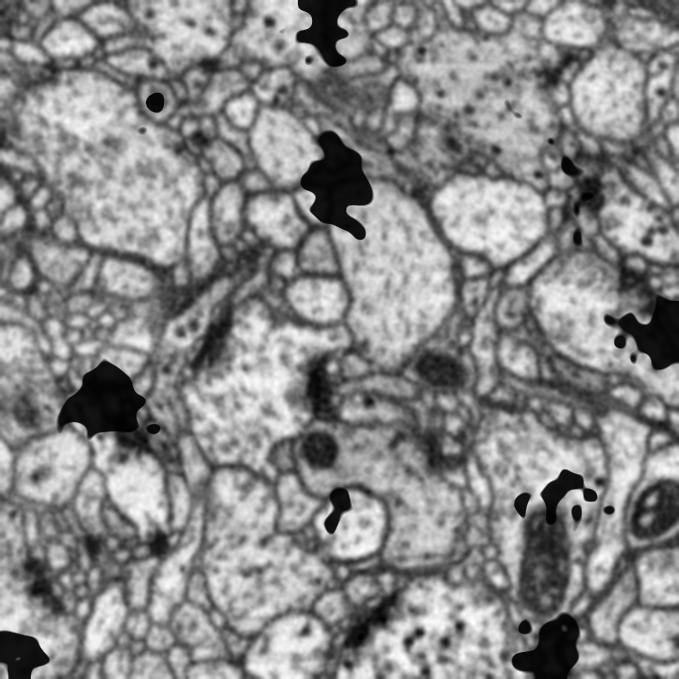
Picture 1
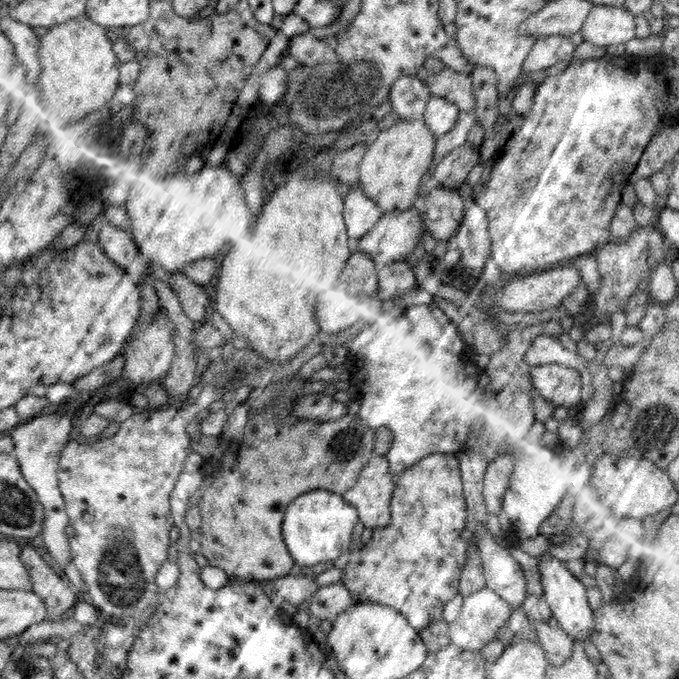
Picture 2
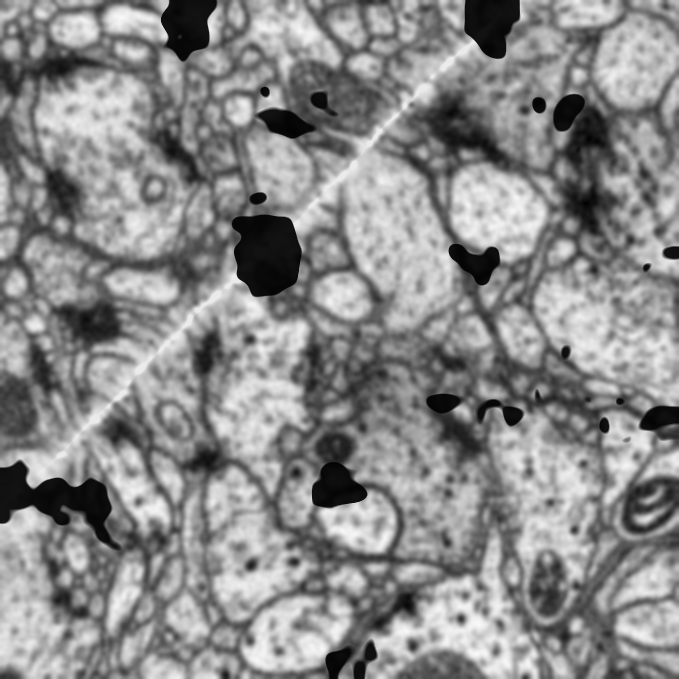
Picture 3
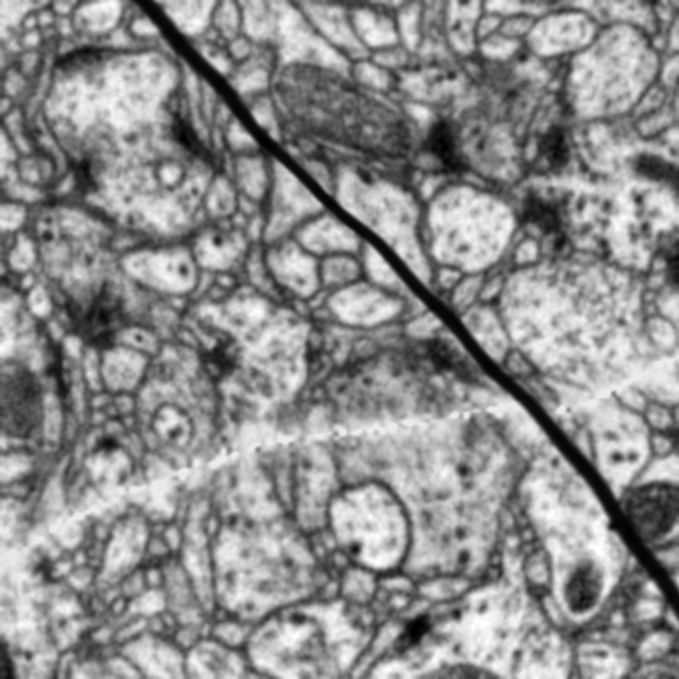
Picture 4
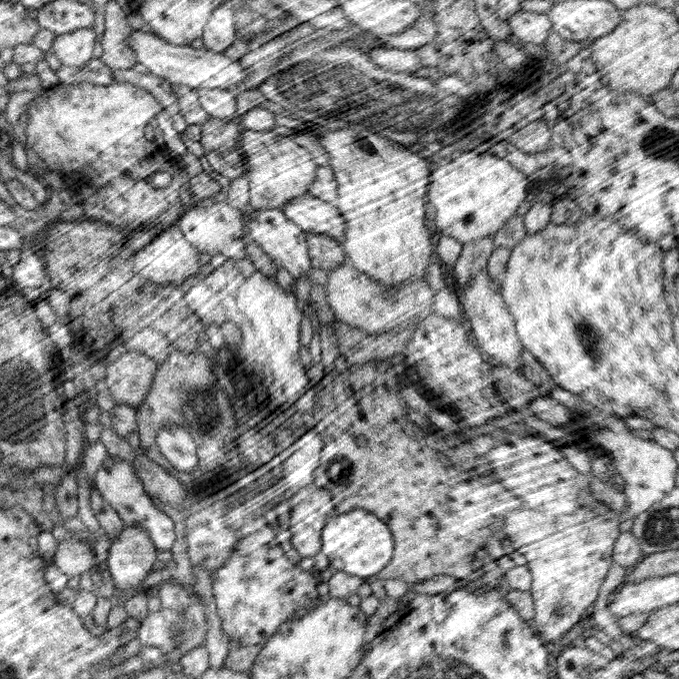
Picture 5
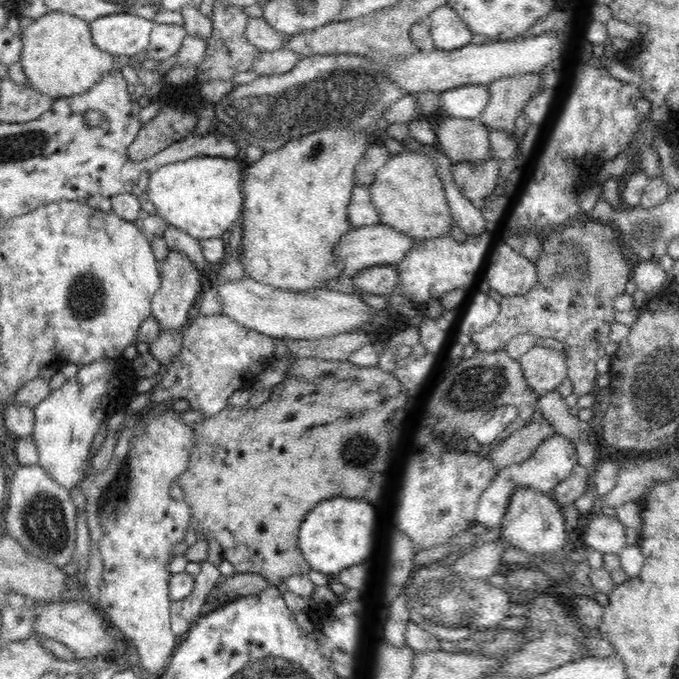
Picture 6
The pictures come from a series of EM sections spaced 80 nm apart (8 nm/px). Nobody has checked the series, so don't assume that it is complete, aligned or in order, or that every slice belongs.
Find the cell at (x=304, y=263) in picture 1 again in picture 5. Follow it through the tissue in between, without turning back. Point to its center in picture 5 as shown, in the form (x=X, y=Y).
(x=325, y=252)

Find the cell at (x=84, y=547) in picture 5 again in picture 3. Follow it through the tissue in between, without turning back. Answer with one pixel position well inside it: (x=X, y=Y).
(x=78, y=556)

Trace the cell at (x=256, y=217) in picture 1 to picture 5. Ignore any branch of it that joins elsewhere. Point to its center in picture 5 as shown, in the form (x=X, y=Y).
(x=314, y=215)

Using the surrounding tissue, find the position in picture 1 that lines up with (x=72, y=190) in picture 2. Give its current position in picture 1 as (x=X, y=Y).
(x=598, y=200)

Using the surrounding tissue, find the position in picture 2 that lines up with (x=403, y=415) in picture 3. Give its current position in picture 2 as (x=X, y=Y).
(x=271, y=423)

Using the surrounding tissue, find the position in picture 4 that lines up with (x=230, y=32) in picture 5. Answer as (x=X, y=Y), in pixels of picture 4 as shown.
(x=241, y=23)

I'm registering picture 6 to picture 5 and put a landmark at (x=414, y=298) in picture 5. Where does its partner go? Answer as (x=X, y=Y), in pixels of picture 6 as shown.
(x=254, y=304)

